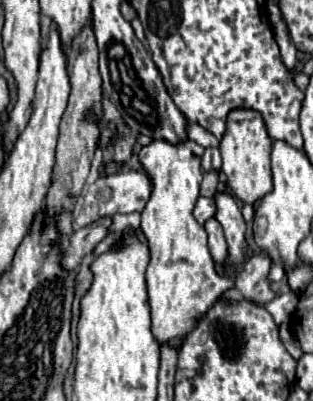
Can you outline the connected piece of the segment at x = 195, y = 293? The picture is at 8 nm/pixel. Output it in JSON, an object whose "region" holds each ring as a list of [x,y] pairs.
{"region":[[[152,139],[148,145],[140,149],[140,163],[146,171],[146,175],[152,181],[152,195],[142,211],[142,231],[150,245],[150,263],[146,269],[146,285],[148,285],[148,297],[152,307],[152,331],[160,343],[170,345],[182,345],[184,337],[196,327],[198,317],[206,313],[224,293],[232,287],[232,277],[220,277],[214,269],[214,259],[208,251],[208,235],[204,227],[194,219],[192,209],[198,199],[198,189],[202,181],[202,167],[200,157],[204,153],[204,147],[194,143],[192,139],[170,143],[164,139]]]}

